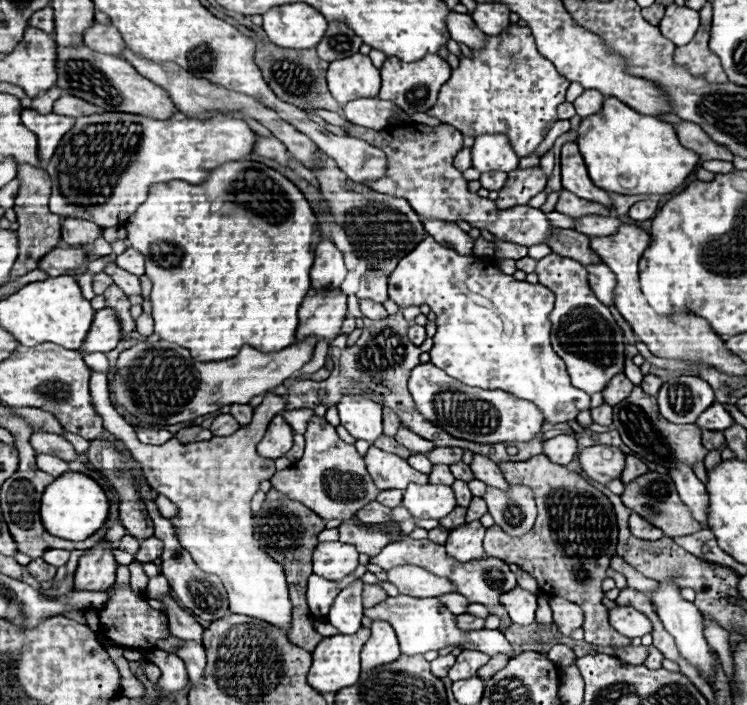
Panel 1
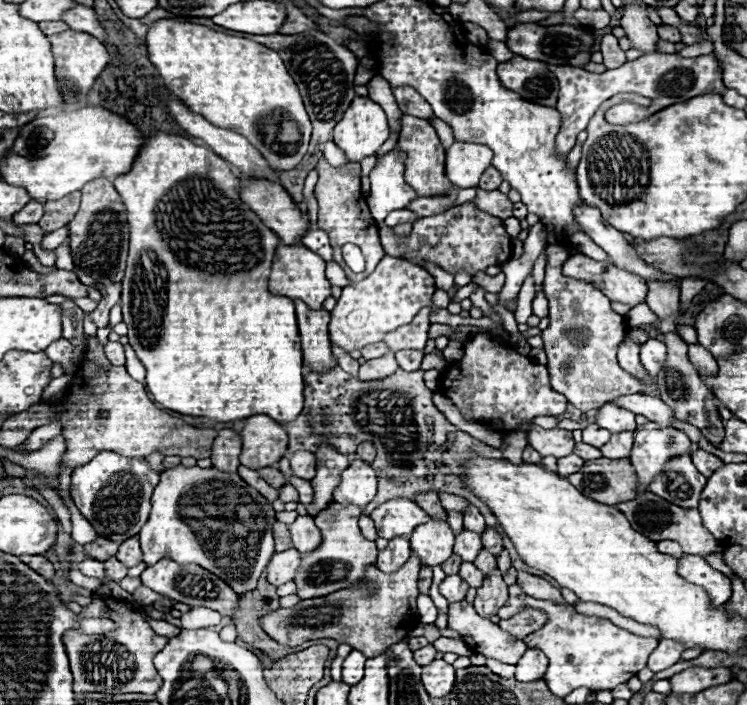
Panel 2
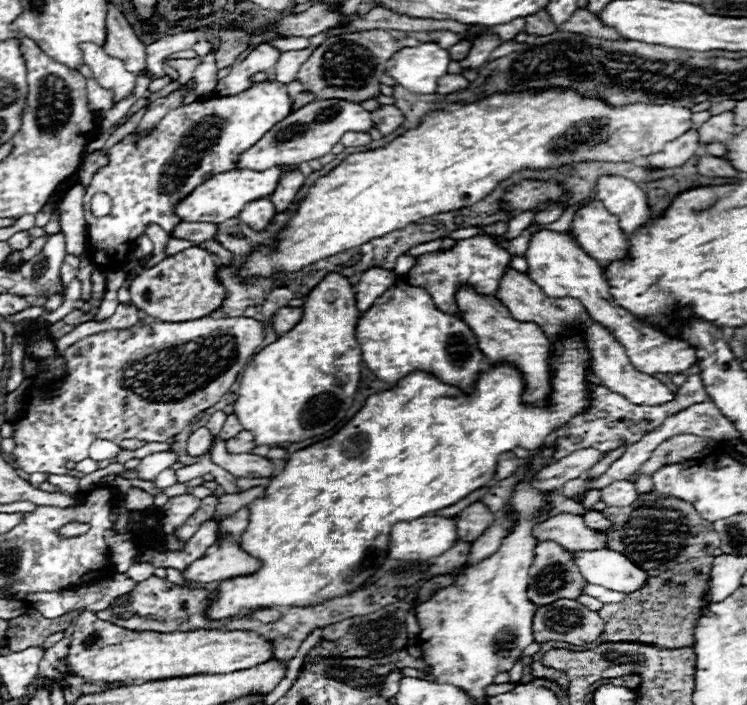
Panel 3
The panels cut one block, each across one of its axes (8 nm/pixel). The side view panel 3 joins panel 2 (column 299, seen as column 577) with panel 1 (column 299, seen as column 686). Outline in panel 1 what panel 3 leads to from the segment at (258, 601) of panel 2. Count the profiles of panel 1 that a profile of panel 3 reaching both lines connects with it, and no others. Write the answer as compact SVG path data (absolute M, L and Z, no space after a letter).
M270 490L266 494L266 500L264 500L264 506L262 506L262 512L256 514L254 518L254 534L256 538L260 540L262 548L274 558L278 560L282 566L284 566L284 572L288 576L288 586L290 586L290 600L294 604L294 610L292 610L292 628L288 632L288 638L312 652L318 642L322 640L322 636L314 630L314 618L308 610L308 604L306 604L306 582L308 582L308 576L312 574L312 552L318 544L318 534L324 530L324 520L320 516L316 516L314 512L310 512L310 508L282 496L280 492L274 492Z

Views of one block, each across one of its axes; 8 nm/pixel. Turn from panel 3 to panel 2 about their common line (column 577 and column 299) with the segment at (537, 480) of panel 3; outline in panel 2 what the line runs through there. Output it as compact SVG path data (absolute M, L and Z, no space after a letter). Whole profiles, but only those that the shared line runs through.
M304 450L294 452L290 458L290 466L292 466L292 474L304 480L312 480L316 474L316 458L312 452L304 452Z

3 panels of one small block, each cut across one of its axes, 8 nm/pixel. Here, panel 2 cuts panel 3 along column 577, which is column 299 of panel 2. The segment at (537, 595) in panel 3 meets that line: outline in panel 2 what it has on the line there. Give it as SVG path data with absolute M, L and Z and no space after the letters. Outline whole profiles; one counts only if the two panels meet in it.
M334 502L330 504L328 512L322 512L322 516L316 516L316 526L322 532L322 544L314 552L302 554L300 568L294 576L296 582L296 594L302 600L320 598L326 594L332 594L342 588L350 588L356 582L364 578L364 570L368 564L374 564L378 556L378 548L372 540L366 540L360 534L358 518L362 510L360 508L342 508L342 504Z

